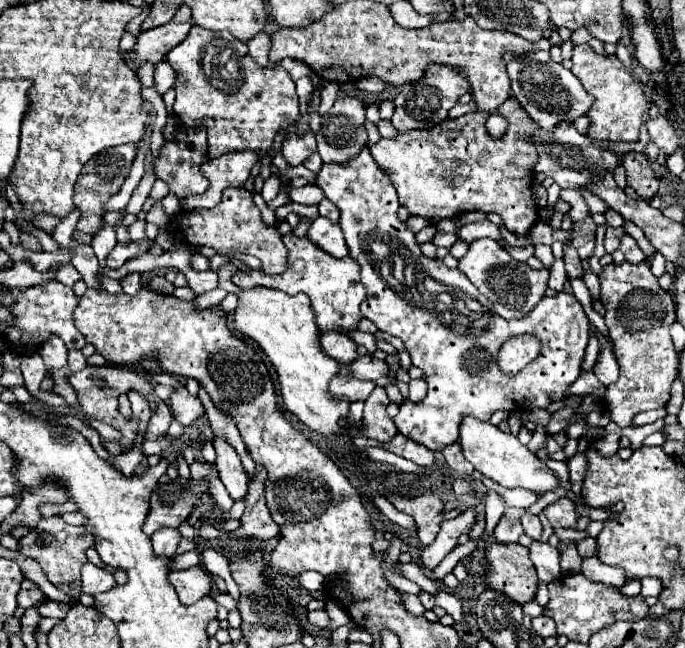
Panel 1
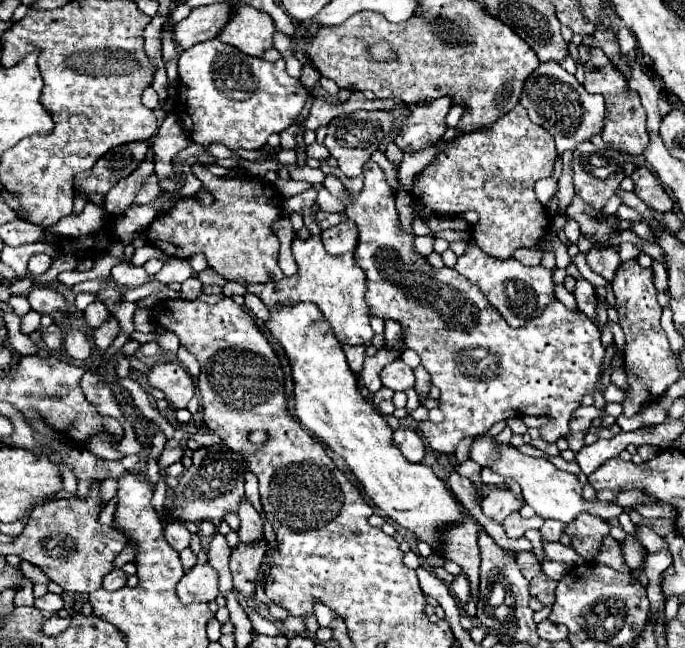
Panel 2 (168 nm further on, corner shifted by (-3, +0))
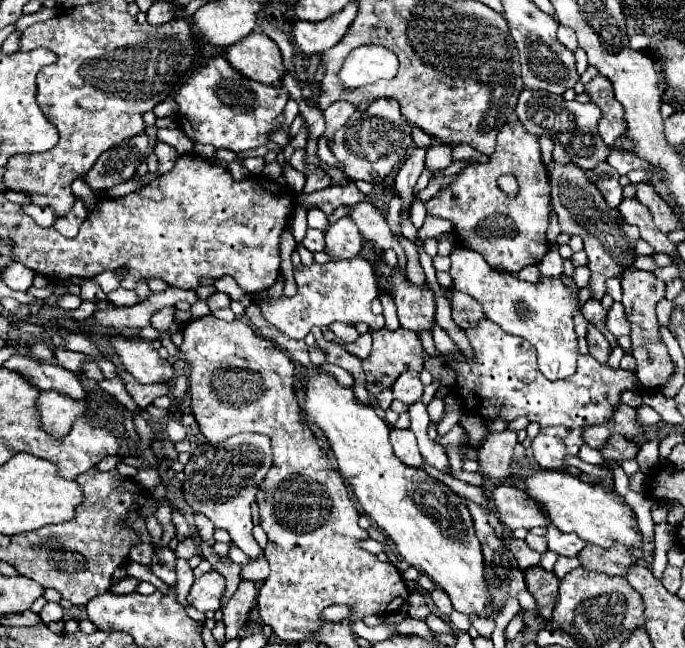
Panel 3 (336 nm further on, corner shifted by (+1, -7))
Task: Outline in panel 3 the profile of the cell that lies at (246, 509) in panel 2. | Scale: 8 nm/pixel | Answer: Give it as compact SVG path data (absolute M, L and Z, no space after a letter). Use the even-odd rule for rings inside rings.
M265 558L251 560L251 564L243 566L243 570L241 570L241 578L249 580L249 582L263 582L267 576L269 576L269 564Z

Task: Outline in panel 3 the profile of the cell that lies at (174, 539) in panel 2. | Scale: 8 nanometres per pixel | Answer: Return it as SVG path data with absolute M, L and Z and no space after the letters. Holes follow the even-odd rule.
M191 538L181 540L179 546L177 546L177 552L175 552L175 556L177 556L177 558L183 558L183 560L189 560L189 558L193 558L193 556L197 556L197 554L199 554L199 548L195 546L195 542L193 542Z

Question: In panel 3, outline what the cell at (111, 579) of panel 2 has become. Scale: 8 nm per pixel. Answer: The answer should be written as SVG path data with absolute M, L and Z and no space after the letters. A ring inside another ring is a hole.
M127 576L127 578L119 580L115 586L111 586L111 592L113 592L113 594L129 594L129 592L135 592L137 584L139 584L139 580L137 580L137 578Z

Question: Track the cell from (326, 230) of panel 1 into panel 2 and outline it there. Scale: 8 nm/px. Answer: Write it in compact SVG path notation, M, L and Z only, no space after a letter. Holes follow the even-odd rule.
M343 219L339 225L323 231L323 241L325 241L325 249L331 255L343 255L355 249L357 245L357 227L353 225L353 221Z

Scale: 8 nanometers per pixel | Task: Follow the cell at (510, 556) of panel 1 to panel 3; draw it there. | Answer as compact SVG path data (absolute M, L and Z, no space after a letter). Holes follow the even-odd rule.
M535 566L525 572L525 582L527 590L537 598L539 604L539 614L545 620L551 620L557 596L559 596L559 578L541 566Z

